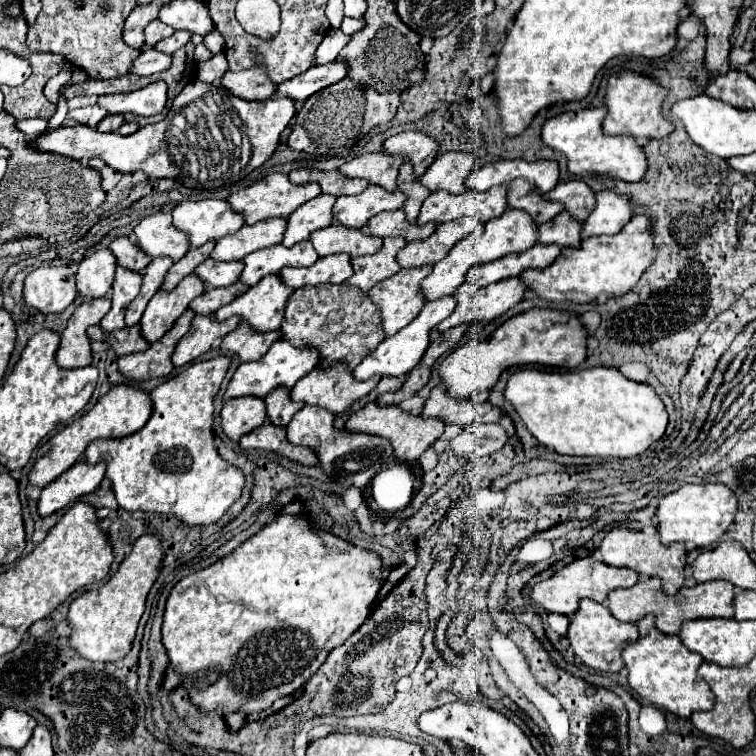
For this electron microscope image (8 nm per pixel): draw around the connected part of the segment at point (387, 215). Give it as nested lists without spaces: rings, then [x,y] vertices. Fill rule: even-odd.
[[[382,211],[370,219],[370,223],[364,227],[366,233],[376,237],[404,237],[406,241],[426,239],[436,229],[436,223],[416,225],[408,223],[404,211]]]

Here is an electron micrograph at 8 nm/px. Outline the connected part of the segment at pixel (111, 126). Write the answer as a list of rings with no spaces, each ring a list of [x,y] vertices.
[[[108,115],[108,117],[98,125],[98,129],[100,129],[102,133],[108,133],[108,131],[116,131],[122,123],[124,123],[124,115]]]

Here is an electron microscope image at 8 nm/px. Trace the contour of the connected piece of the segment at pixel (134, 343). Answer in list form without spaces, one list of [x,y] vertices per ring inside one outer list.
[[[140,325],[134,327],[124,327],[120,331],[114,331],[114,341],[112,341],[112,333],[108,335],[108,343],[114,347],[116,355],[120,357],[122,353],[134,353],[134,351],[144,351],[150,343],[142,337],[140,333]]]

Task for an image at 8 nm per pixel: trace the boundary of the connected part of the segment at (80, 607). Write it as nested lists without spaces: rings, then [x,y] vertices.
[[[142,535],[108,583],[100,589],[82,593],[72,601],[68,611],[68,623],[74,627],[70,643],[82,657],[90,661],[118,661],[130,651],[138,621],[146,607],[146,597],[162,569],[162,559],[164,547],[160,535]]]

